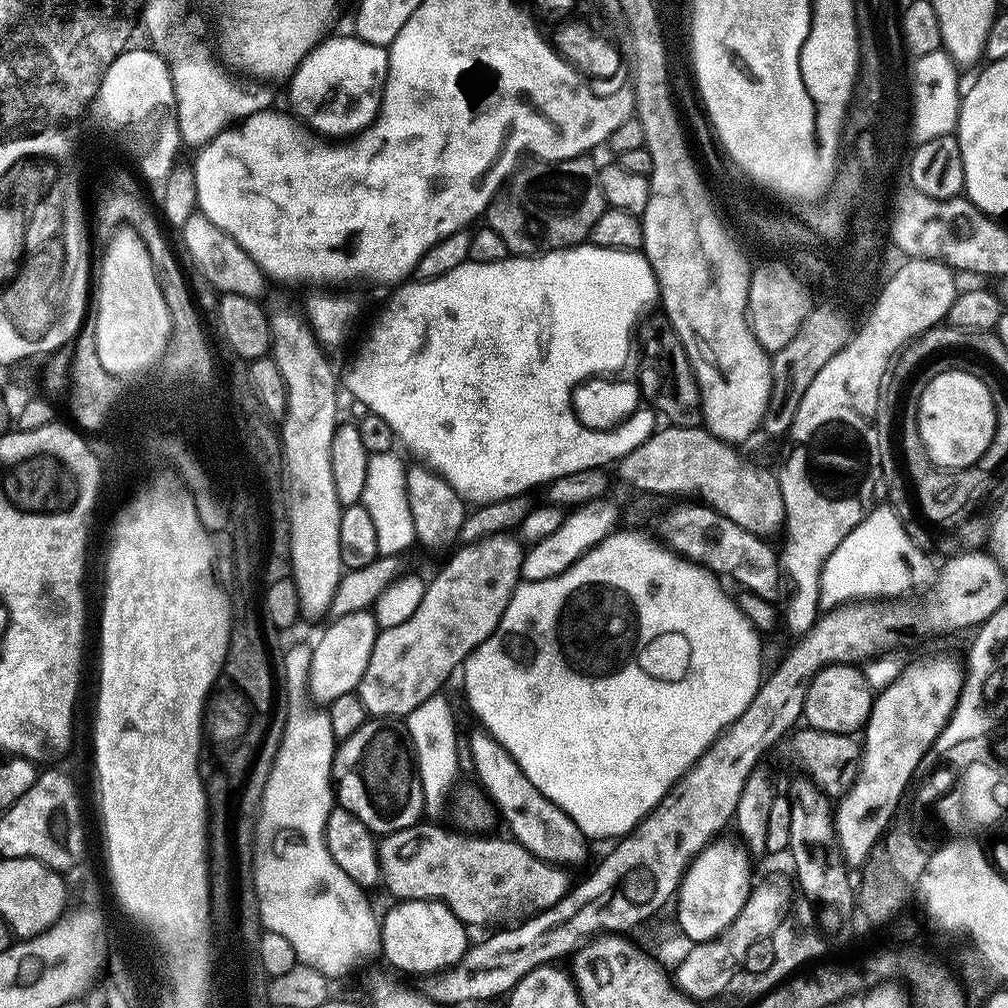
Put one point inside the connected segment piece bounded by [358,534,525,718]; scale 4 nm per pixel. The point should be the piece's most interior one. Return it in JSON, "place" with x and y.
{"place":[462,605]}

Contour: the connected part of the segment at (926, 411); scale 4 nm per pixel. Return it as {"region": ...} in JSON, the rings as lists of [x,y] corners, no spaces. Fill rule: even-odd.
{"region":[[[940,372],[920,392],[920,409],[914,412],[922,442],[939,468],[979,465],[996,429],[996,411],[987,383],[972,372]]]}

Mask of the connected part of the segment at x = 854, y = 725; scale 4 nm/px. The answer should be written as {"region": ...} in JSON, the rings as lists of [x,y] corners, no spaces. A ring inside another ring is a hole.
{"region":[[[827,664],[819,668],[808,681],[806,698],[804,699],[804,715],[807,727],[817,728],[823,732],[834,734],[856,734],[868,723],[868,715],[872,712],[874,688],[859,672],[856,664]]]}

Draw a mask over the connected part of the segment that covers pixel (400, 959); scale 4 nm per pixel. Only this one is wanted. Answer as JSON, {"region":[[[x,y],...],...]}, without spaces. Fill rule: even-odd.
{"region":[[[402,900],[393,905],[393,908],[382,916],[380,948],[385,952],[385,958],[398,971],[413,972],[416,976],[424,976],[427,972],[436,974],[441,970],[454,967],[467,954],[470,947],[469,929],[444,904],[438,903],[437,900]]]}

